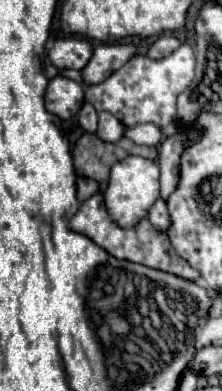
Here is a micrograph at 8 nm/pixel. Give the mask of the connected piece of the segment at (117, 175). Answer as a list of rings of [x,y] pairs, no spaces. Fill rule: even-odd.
[[[127,156],[111,166],[109,186],[103,194],[105,208],[111,220],[121,228],[135,228],[143,218],[149,216],[149,208],[161,198],[159,196],[159,166],[153,160],[141,156]]]

